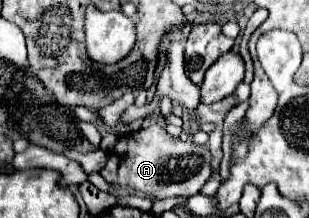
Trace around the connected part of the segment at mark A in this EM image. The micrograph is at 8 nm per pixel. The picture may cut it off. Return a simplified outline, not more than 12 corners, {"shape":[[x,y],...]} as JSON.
{"shape":[[158,123],[120,135],[106,183],[152,199],[192,197],[206,147]]}

